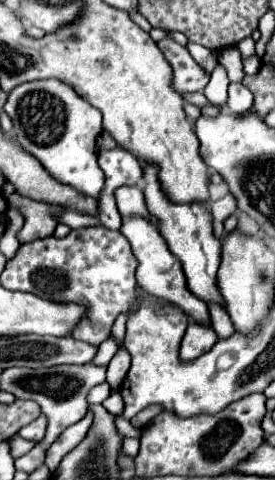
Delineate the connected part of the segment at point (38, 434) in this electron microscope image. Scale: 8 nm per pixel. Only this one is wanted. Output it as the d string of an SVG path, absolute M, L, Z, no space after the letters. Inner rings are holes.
M40 415L34 423L28 423L26 427L22 427L20 431L18 431L18 435L20 437L24 437L24 439L28 439L28 441L34 441L34 443L38 443L38 441L42 441L44 439L44 433L46 433L46 417L44 415Z

